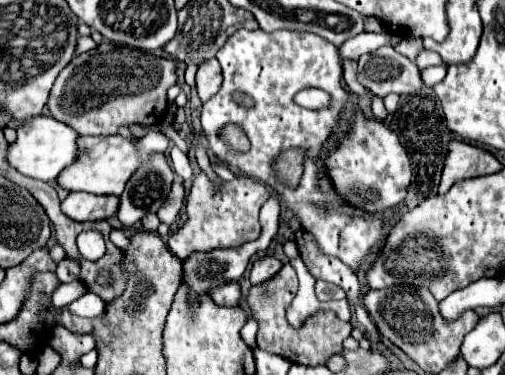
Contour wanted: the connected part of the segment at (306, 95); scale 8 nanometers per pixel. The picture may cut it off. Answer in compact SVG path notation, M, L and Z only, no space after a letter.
M306 88L306 90L300 90L296 96L294 96L294 102L302 108L312 108L312 110L320 110L320 108L326 108L330 104L330 96L318 88Z

